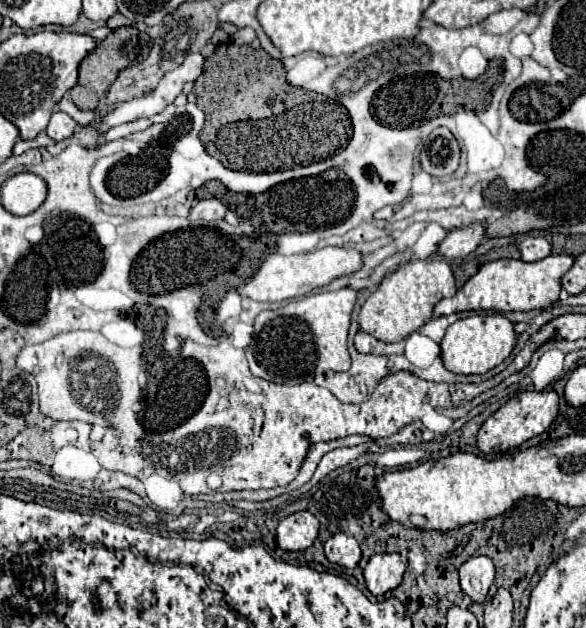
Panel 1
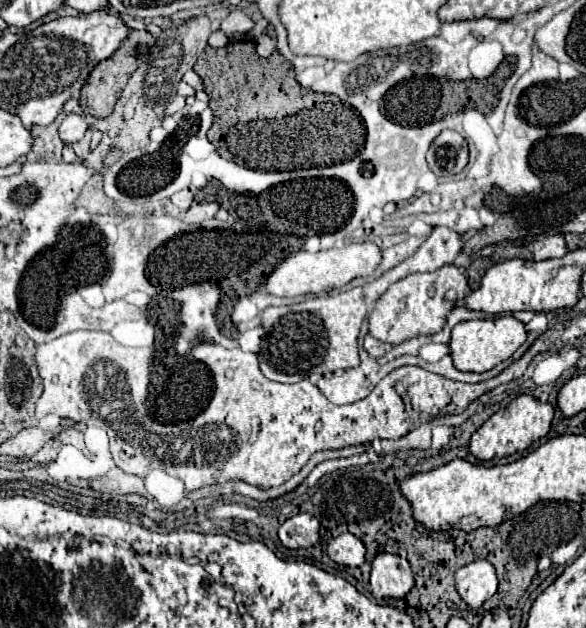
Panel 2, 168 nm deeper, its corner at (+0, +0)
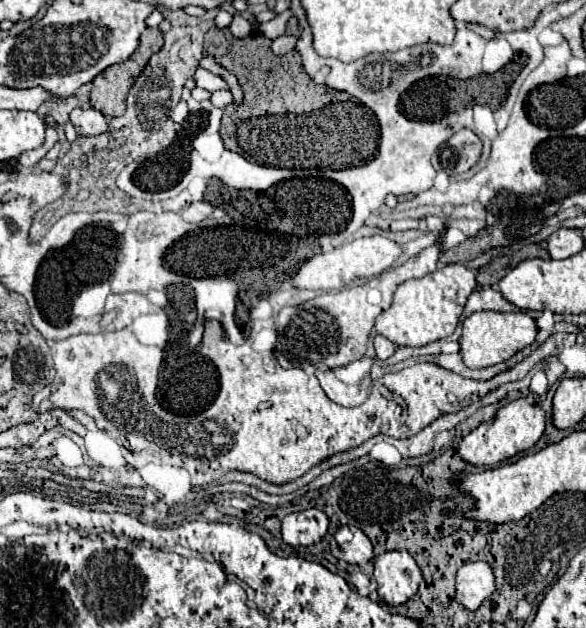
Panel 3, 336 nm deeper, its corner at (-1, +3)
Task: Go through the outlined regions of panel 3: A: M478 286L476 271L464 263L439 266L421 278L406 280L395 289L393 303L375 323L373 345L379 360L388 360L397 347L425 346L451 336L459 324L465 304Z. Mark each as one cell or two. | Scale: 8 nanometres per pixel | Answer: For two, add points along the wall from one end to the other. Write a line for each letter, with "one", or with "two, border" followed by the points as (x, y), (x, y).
A: two, border (375, 334), (384, 335), (398, 346)

